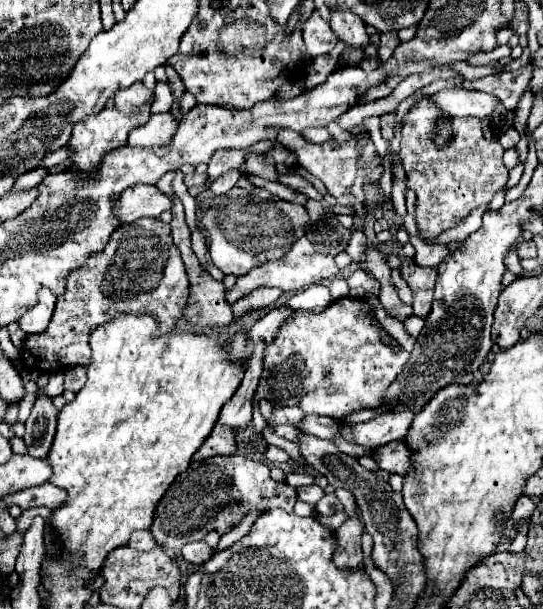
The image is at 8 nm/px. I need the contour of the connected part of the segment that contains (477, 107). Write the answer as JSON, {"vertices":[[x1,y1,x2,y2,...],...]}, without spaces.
{"vertices":[[444,89,432,95,432,99,452,117,490,117,494,107,500,103,494,95,466,89]]}

